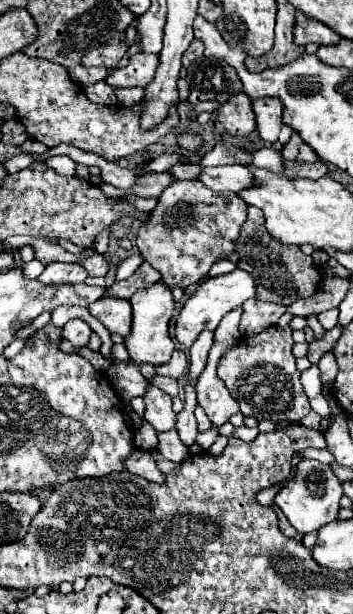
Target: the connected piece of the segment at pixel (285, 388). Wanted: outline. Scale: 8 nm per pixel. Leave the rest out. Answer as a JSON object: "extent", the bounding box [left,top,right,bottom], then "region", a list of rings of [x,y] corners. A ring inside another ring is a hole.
{"extent":[217,325,311,423],"region":[[[275,325],[259,335],[241,337],[241,341],[221,357],[217,375],[229,389],[231,397],[241,405],[245,417],[255,417],[259,421],[269,419],[275,423],[299,423],[311,411],[299,381],[301,371],[295,367],[295,357],[291,353],[293,345],[291,329]]]}

